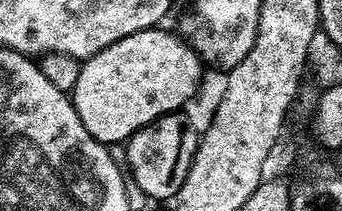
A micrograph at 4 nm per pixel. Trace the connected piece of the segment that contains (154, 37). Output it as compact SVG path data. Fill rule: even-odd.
M166 28L136 32L131 37L124 36L124 40L116 40L115 45L108 44L108 48L96 52L96 56L79 65L72 101L84 128L88 128L97 142L125 143L139 126L147 126L160 116L181 111L182 105L197 92L197 86L202 82L204 63L185 38L174 34L170 35Z

